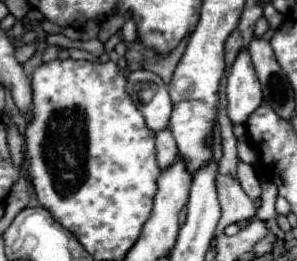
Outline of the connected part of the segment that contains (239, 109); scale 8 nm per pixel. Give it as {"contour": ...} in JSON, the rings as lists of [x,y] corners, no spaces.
{"contour":[[[247,49],[239,51],[227,77],[227,101],[229,117],[233,123],[239,125],[245,125],[251,111],[255,111],[255,107],[259,107],[259,103],[263,101],[261,83],[255,75],[251,55]]]}

